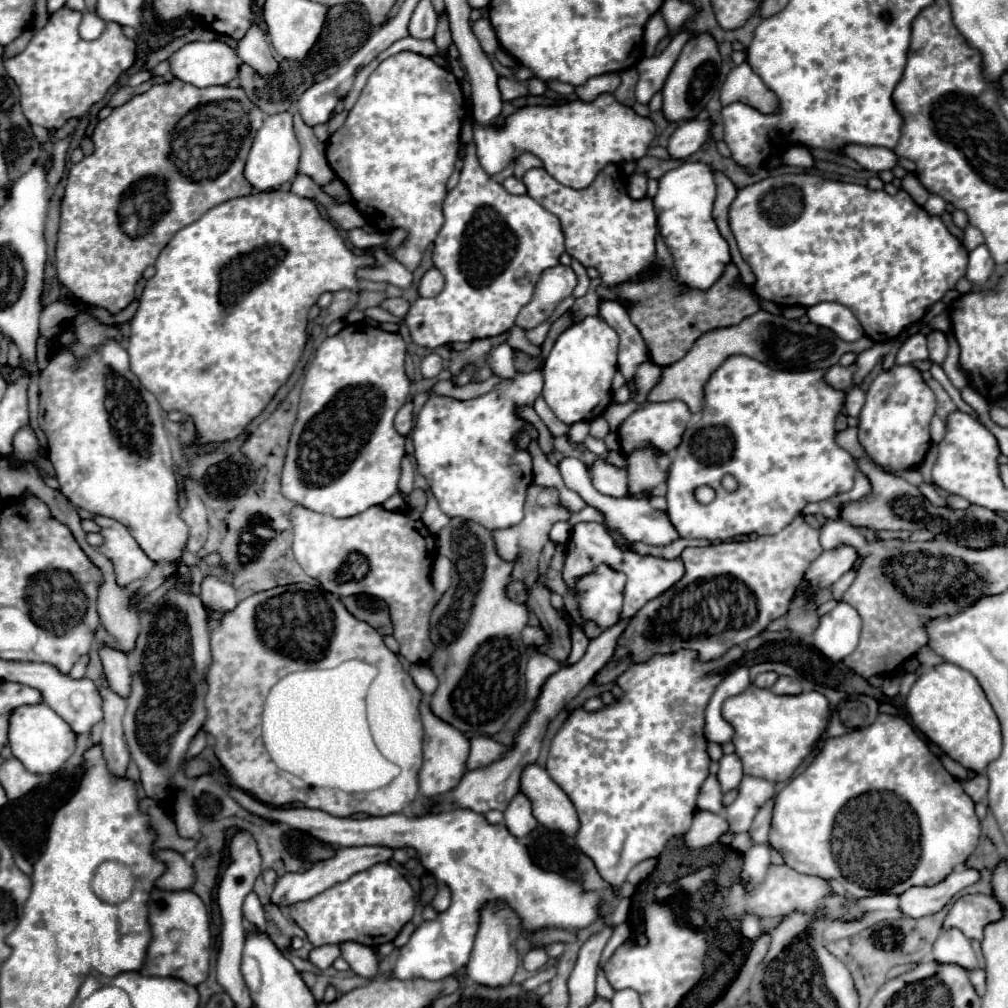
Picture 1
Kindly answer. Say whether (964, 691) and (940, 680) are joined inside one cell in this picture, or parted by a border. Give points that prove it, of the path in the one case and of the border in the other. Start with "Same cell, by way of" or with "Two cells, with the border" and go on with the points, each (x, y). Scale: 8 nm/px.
Same cell, by way of (952, 688)

